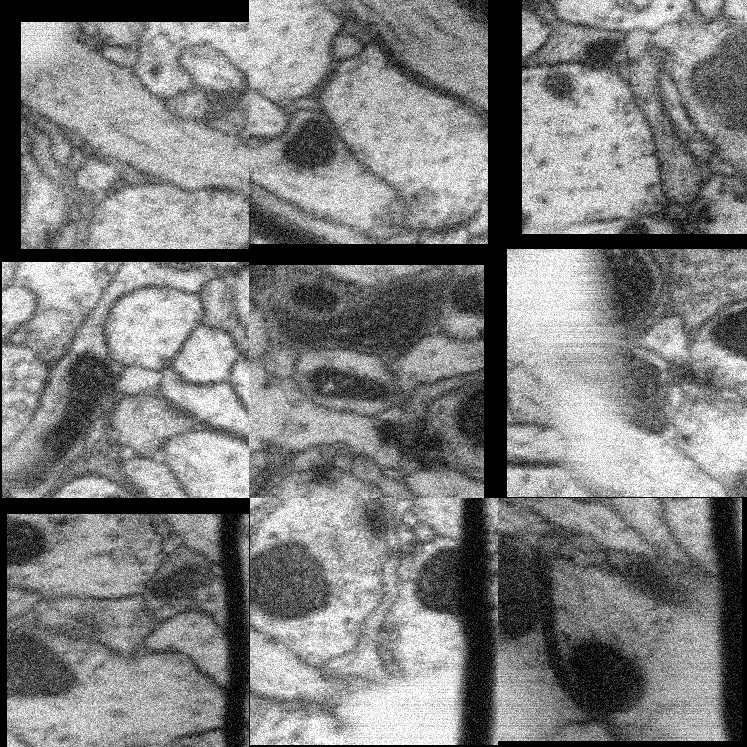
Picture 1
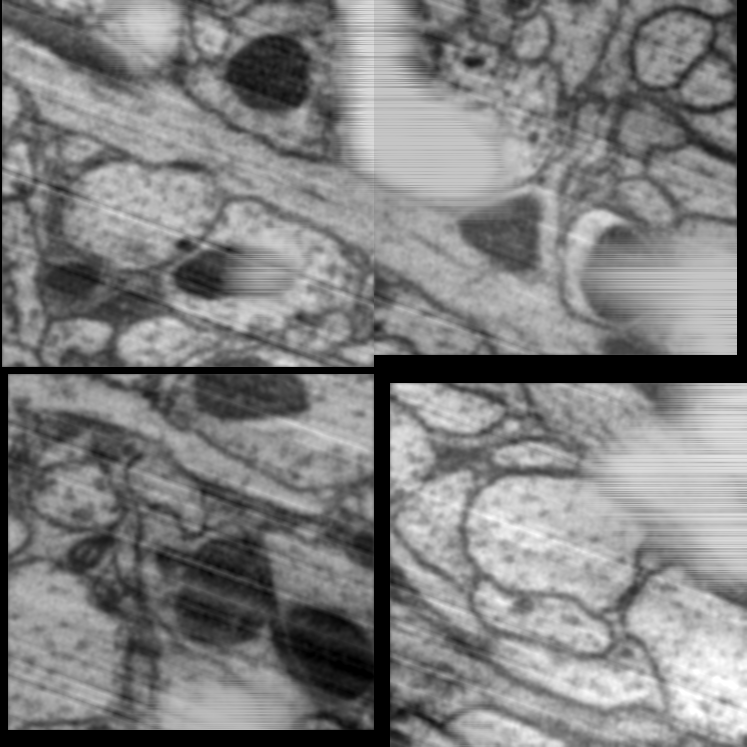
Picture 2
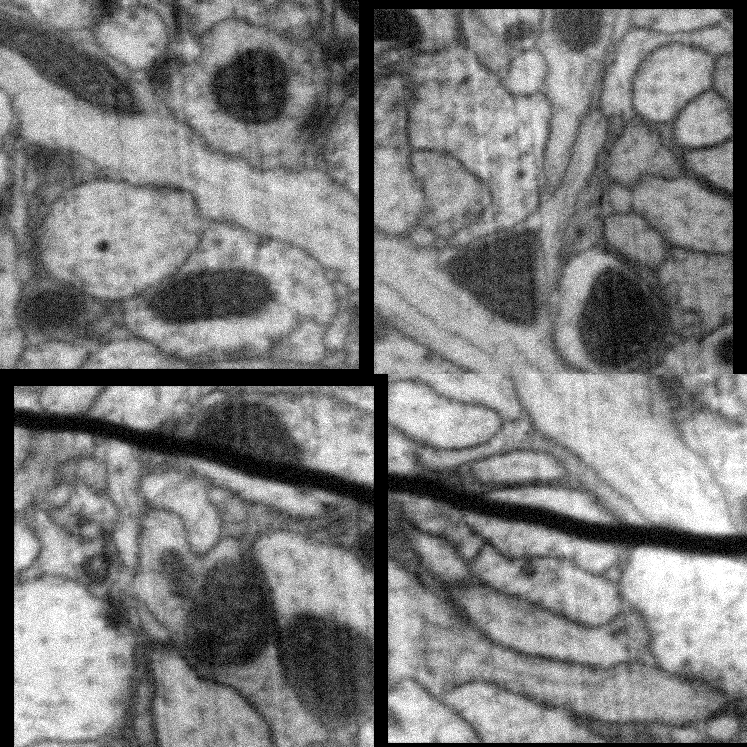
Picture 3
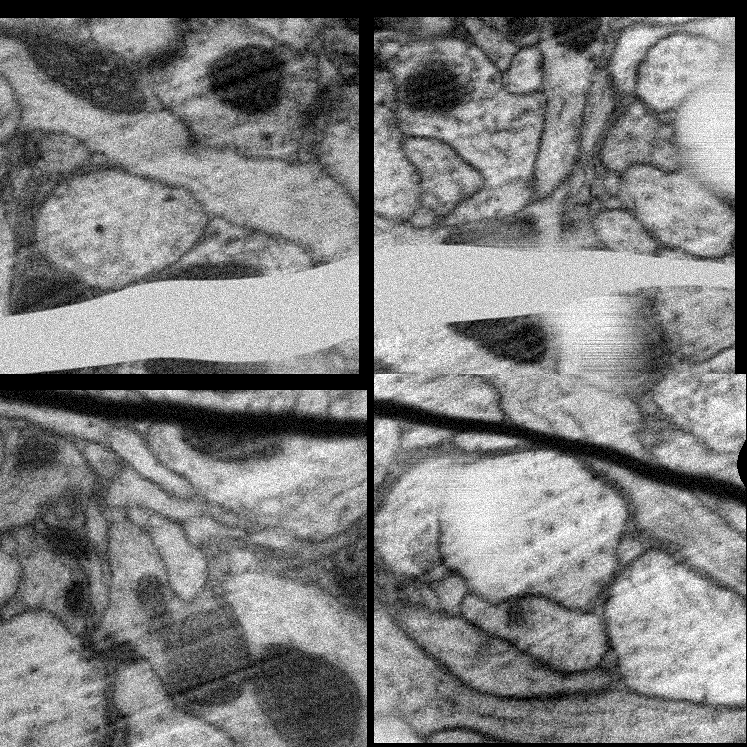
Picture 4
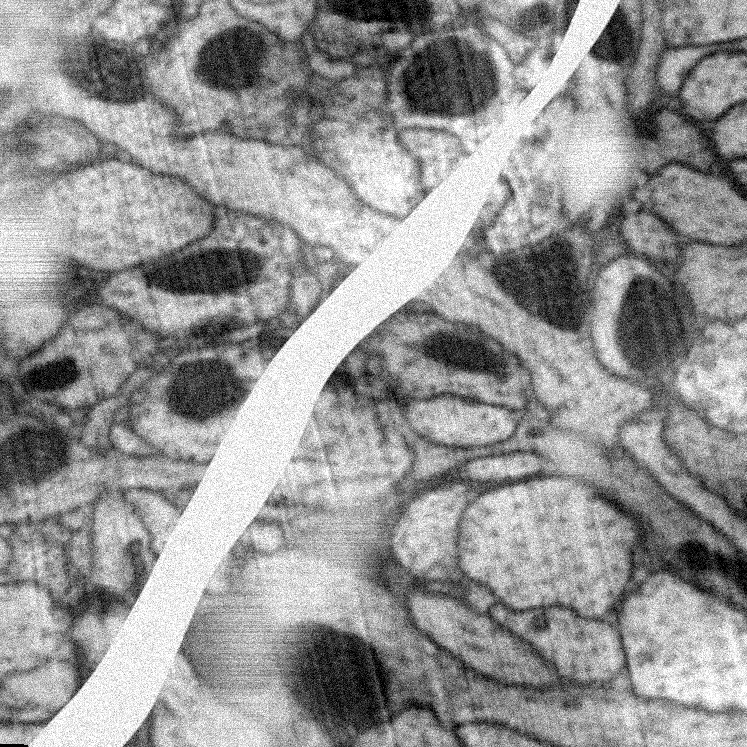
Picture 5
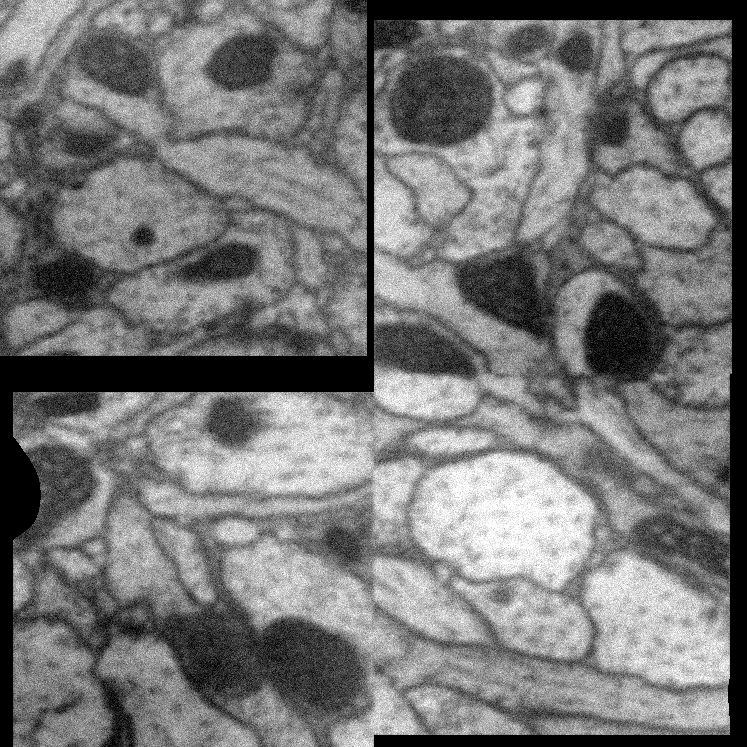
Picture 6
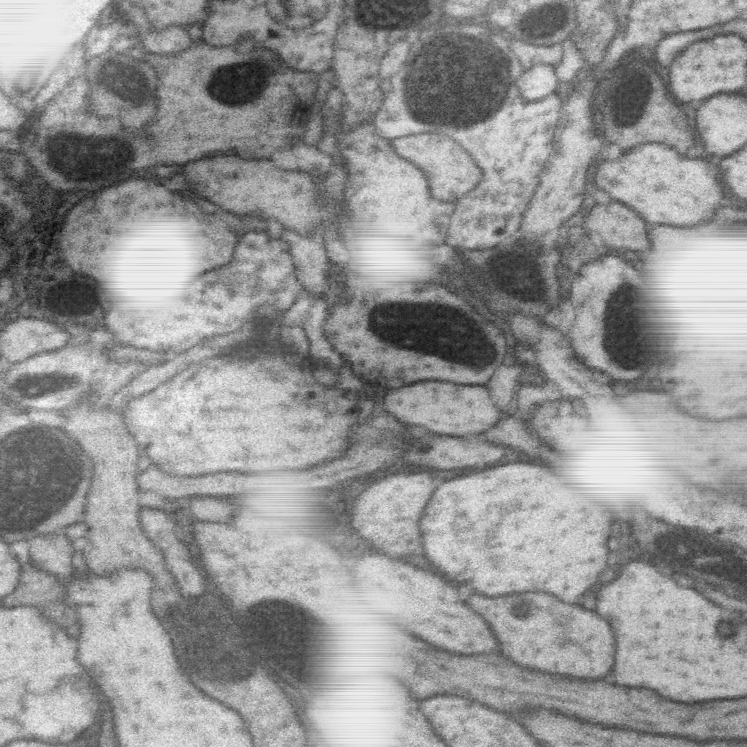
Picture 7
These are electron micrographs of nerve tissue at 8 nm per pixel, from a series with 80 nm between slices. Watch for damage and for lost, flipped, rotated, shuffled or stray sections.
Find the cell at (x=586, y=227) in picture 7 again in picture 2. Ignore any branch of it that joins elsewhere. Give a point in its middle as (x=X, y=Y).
(x=638, y=198)

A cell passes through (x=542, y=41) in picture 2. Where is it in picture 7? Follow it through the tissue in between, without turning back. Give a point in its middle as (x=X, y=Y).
(x=538, y=82)

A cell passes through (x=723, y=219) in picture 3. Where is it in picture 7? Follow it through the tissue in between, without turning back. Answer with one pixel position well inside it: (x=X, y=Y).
(x=665, y=189)

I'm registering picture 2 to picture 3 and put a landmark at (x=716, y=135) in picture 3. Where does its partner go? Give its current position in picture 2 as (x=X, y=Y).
(x=720, y=102)

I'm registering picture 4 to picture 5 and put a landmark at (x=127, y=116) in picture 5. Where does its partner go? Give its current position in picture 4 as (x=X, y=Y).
(x=126, y=127)

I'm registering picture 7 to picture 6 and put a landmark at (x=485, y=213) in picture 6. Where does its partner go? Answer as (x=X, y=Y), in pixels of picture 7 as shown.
(x=501, y=194)

